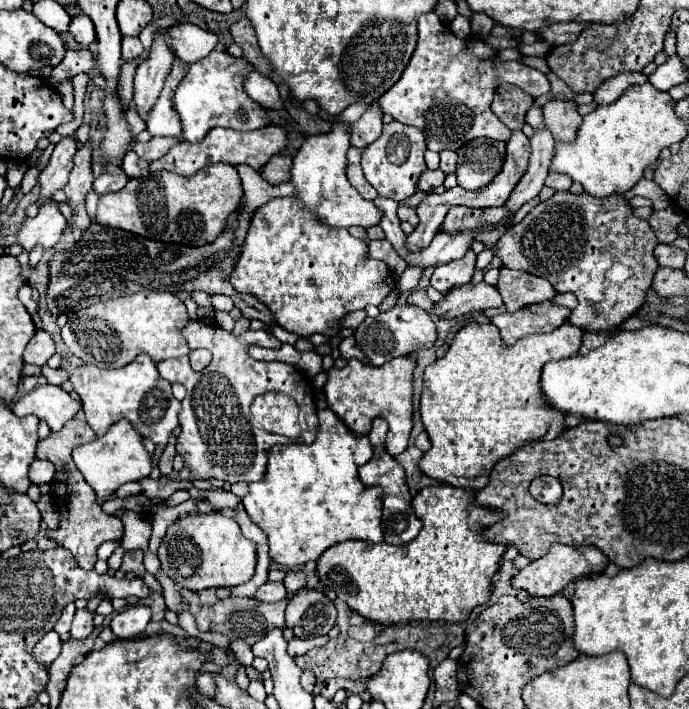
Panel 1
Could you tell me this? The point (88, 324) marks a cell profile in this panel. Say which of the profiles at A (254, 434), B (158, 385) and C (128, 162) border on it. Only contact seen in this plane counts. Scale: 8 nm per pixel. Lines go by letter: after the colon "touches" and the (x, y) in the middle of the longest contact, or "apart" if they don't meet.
A: touches (183, 336)
B: touches (125, 364)
C: apart

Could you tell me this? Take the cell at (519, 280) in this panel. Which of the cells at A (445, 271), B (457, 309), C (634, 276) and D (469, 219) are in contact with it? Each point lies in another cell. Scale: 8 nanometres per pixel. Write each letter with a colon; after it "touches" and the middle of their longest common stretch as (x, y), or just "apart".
A: apart
B: touches (499, 294)
C: touches (532, 274)
D: apart

